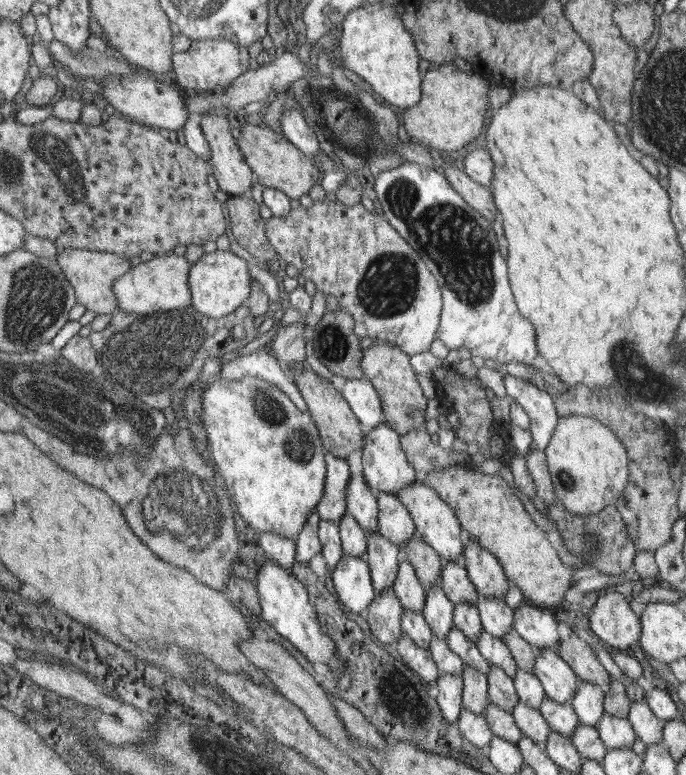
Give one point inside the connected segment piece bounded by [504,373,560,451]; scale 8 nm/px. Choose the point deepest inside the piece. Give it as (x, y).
(540, 406)

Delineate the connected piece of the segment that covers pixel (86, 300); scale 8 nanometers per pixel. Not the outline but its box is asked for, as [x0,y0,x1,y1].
[57,248,131,315]

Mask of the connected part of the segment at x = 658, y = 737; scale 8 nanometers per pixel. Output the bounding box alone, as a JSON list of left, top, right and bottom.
[627,699,663,746]

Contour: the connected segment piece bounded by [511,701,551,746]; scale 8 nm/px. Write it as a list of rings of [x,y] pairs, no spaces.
[[[518,701],[511,712],[521,732],[536,744],[545,746],[551,728],[538,709]]]

